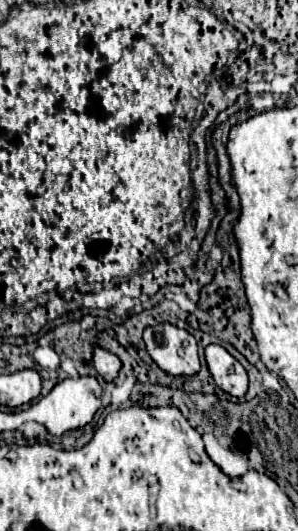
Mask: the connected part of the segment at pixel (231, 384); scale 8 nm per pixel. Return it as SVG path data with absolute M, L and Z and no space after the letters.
M207 345L205 359L217 387L221 387L231 397L245 397L249 387L247 371L233 355L229 355L221 345Z

